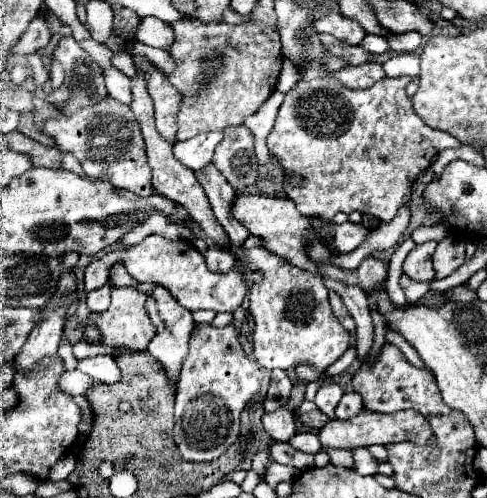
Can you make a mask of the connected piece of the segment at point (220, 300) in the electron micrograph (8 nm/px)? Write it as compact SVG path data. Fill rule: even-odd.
M149 235L145 237L139 245L133 249L125 251L114 251L106 254L103 258L94 260L84 274L84 292L89 292L102 287L108 279L110 269L115 263L123 263L127 271L141 283L159 283L163 285L185 309L197 311L197 309L211 309L211 311L235 311L241 307L245 293L247 293L247 283L253 281L253 273L239 271L237 267L231 267L227 273L213 273L207 269L203 255L193 249L193 241L177 239L169 241L161 235Z

